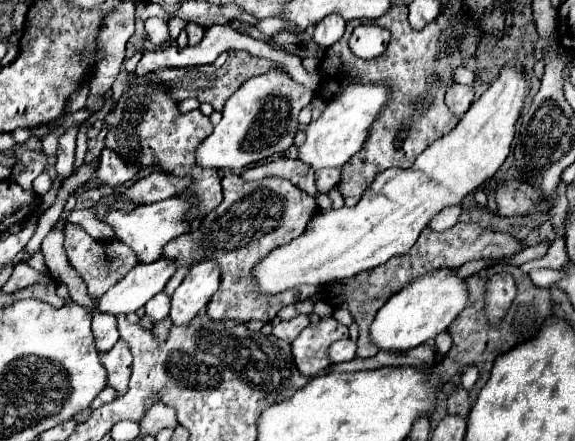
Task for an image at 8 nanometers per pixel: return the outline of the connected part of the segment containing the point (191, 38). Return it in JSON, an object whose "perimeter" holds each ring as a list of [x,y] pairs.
{"perimeter":[[[190,22],[186,26],[186,30],[188,31],[188,45],[198,45],[205,33],[205,29],[196,25],[195,23]]]}

